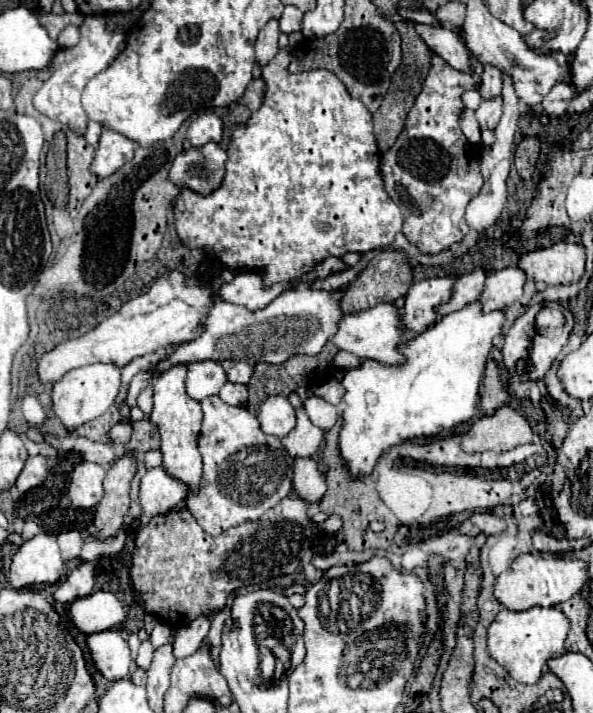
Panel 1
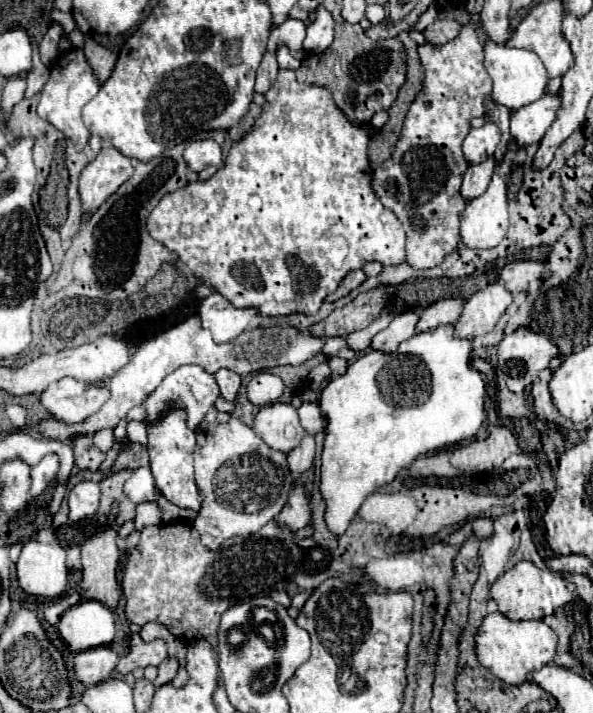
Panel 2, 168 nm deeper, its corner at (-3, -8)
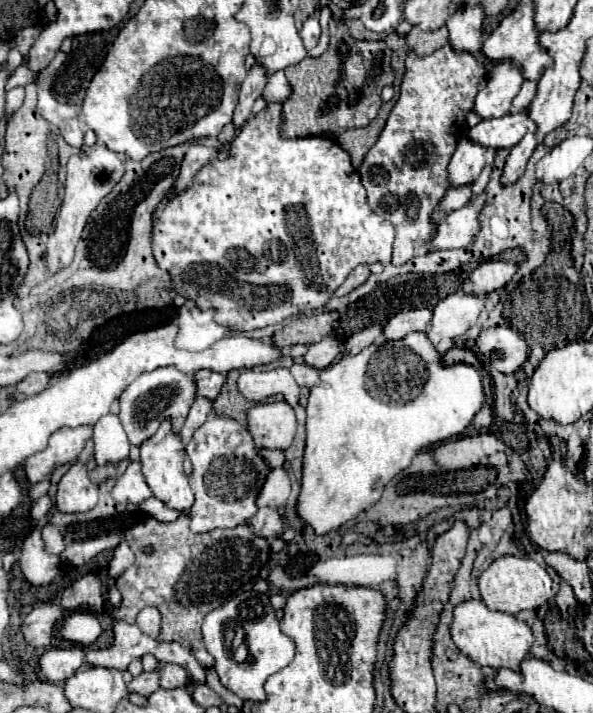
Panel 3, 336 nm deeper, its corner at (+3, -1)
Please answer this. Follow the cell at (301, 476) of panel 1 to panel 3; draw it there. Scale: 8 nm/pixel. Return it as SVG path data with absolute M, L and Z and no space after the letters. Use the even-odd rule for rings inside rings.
M259 510L251 520L249 526L253 528L253 532L261 538L281 538L283 534L283 522L281 522L281 514L277 510Z

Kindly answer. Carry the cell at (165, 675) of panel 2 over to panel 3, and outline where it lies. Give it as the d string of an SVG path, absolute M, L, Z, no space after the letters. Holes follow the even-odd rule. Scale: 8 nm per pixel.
M159 670L155 672L141 672L127 684L127 692L141 694L141 696L151 696L155 690L159 690Z

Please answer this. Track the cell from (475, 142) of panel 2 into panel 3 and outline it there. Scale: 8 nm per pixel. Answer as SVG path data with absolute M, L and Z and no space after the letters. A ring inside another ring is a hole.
M461 136L459 146L447 166L449 186L459 188L459 186L467 186L467 184L475 182L485 166L485 152L487 152L487 148Z

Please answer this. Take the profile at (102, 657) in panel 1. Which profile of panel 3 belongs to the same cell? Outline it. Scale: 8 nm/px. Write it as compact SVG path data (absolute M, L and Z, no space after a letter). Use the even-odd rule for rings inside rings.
M51 648L39 656L39 668L45 680L65 682L85 664L85 652L81 648Z

